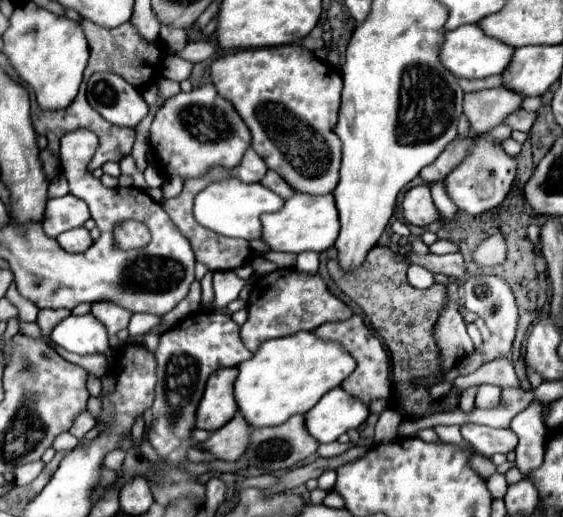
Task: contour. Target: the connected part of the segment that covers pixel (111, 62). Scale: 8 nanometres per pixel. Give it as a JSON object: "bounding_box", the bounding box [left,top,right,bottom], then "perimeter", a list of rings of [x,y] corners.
{"bounding_box":[83,20,161,88],"perimeter":[[[83,20],[83,30],[91,48],[89,64],[85,70],[85,82],[93,72],[113,72],[125,76],[125,80],[135,88],[141,88],[143,84],[153,82],[151,78],[161,72],[161,48],[153,42],[145,42],[129,22],[115,30],[105,30],[89,20]]]}

